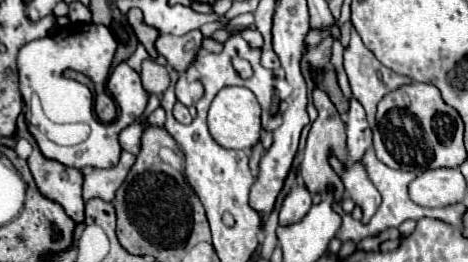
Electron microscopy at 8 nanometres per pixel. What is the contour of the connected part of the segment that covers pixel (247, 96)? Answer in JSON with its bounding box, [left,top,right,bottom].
[209,86,261,148]

